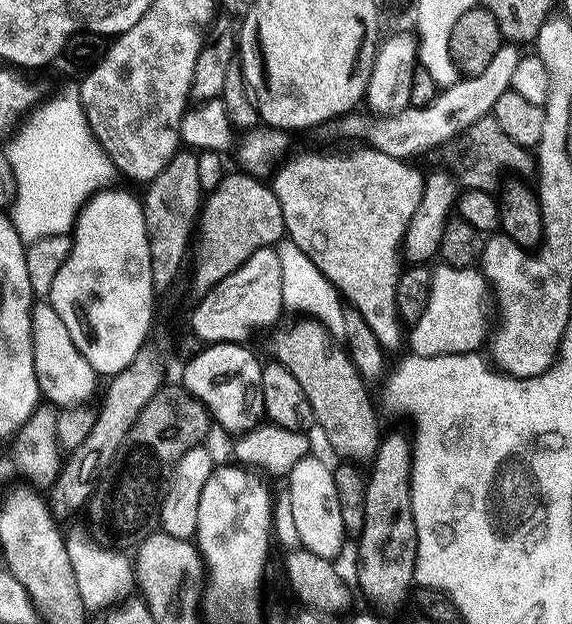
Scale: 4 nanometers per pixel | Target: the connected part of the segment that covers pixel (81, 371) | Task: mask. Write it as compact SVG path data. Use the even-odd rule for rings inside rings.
M40 302L35 305L32 314L32 333L36 339L36 373L40 379L40 388L45 397L48 396L57 409L63 410L76 405L87 405L96 396L98 377L94 366L74 346L74 338L70 338L70 330L66 330L66 322L58 318L51 303Z

